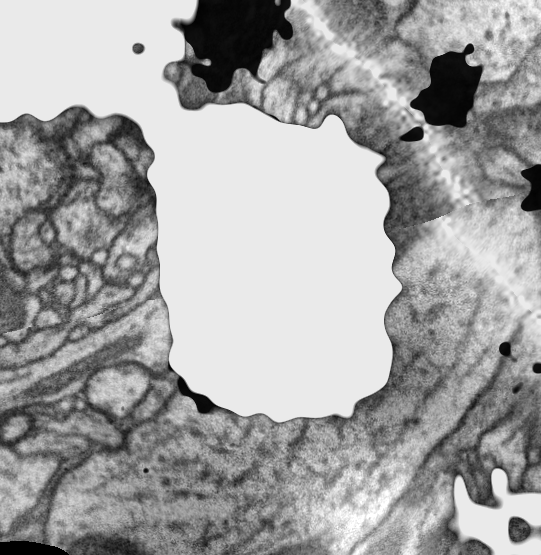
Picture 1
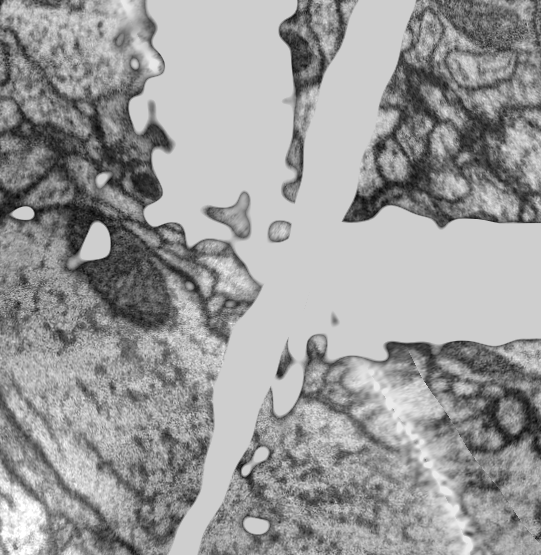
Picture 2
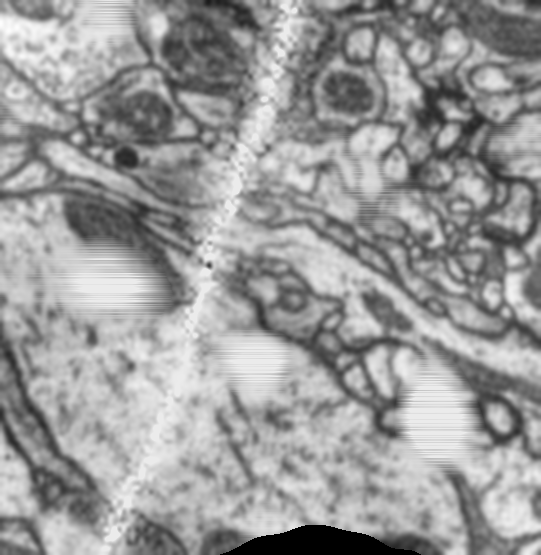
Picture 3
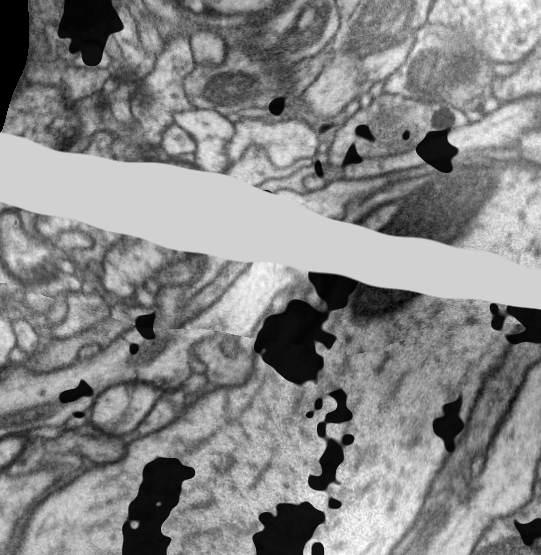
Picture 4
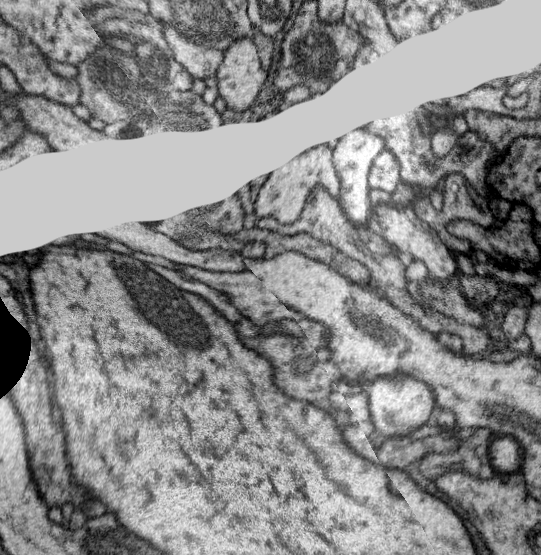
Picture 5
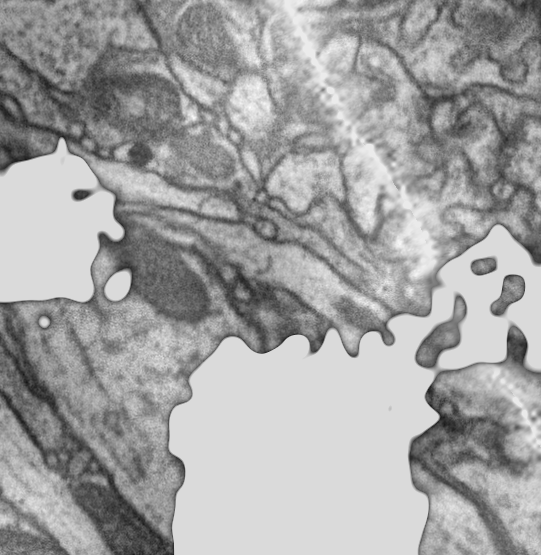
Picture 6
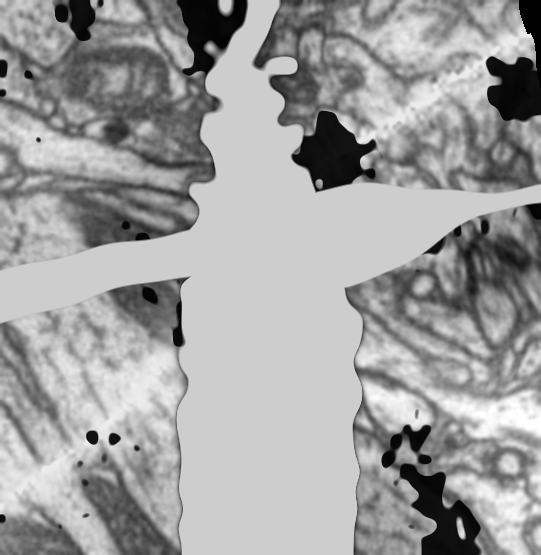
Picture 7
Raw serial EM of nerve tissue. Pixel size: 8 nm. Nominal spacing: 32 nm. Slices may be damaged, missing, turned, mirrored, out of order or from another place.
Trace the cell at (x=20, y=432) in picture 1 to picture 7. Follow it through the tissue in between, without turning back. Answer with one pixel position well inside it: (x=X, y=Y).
(x=507, y=465)

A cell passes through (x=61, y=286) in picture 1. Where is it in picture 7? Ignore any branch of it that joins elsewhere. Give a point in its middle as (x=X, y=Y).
(x=495, y=316)

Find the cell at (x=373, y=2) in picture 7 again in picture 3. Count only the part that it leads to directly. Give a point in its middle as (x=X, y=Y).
(x=420, y=52)

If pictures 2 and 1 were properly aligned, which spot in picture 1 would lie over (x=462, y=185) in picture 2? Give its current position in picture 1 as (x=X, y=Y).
(x=104, y=199)

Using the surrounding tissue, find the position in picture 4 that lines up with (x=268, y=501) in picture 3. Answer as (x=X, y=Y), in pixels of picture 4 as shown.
(x=233, y=542)

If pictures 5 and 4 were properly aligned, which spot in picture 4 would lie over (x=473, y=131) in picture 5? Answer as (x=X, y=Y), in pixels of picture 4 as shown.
(x=96, y=88)

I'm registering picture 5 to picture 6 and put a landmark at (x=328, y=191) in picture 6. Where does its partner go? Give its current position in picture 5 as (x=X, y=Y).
(x=321, y=186)

